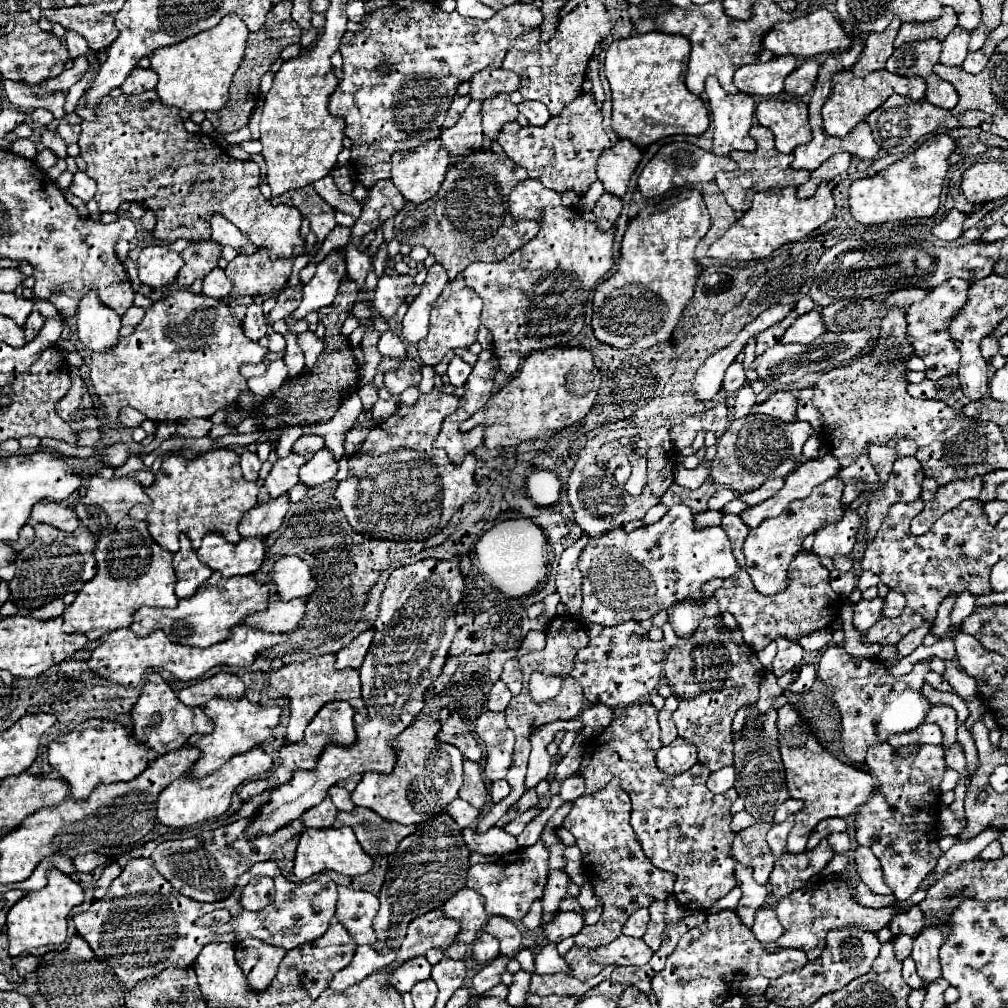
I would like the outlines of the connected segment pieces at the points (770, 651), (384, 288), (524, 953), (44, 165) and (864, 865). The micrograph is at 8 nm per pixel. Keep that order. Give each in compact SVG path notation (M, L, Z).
M770 642L766 648L762 648L762 650L758 652L758 660L762 662L762 666L764 666L768 672L772 670L774 656L776 656L776 642Z
M380 276L374 292L374 308L382 318L396 314L398 306L406 300L408 292L414 288L410 276Z
M522 948L514 958L520 962L520 966L522 966L524 970L534 972L534 954L532 954L530 948Z
M44 148L44 150L40 150L40 152L36 154L36 158L34 158L34 162L36 162L42 170L52 168L52 166L56 164L56 160L58 160L58 158L56 158L56 154L52 154L52 152L50 152L50 150L46 150L46 148Z
M858 846L854 850L854 860L856 860L856 870L858 870L860 880L874 894L890 894L890 888L884 884L884 878L882 878L880 862L878 858L874 858L874 854L866 846Z

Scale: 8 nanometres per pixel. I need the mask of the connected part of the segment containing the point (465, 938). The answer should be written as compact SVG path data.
M470 888L458 890L442 908L446 916L462 922L462 930L456 940L462 940L466 944L474 942L474 932L480 932L488 918L484 910L484 898Z

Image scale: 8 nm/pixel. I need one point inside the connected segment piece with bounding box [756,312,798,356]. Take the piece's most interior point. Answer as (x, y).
(772, 336)

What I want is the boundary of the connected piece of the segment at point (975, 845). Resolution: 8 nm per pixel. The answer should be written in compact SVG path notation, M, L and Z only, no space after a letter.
M986 828L984 832L980 832L976 838L970 838L966 842L956 842L948 852L944 852L940 858L938 858L938 864L936 868L932 870L932 874L926 876L924 880L924 890L928 890L932 884L936 884L944 872L950 868L950 866L956 866L960 862L968 862L968 860L976 860L978 854L982 852L982 848L986 844L990 844L992 840L998 840L1000 836L1000 830L996 828Z

